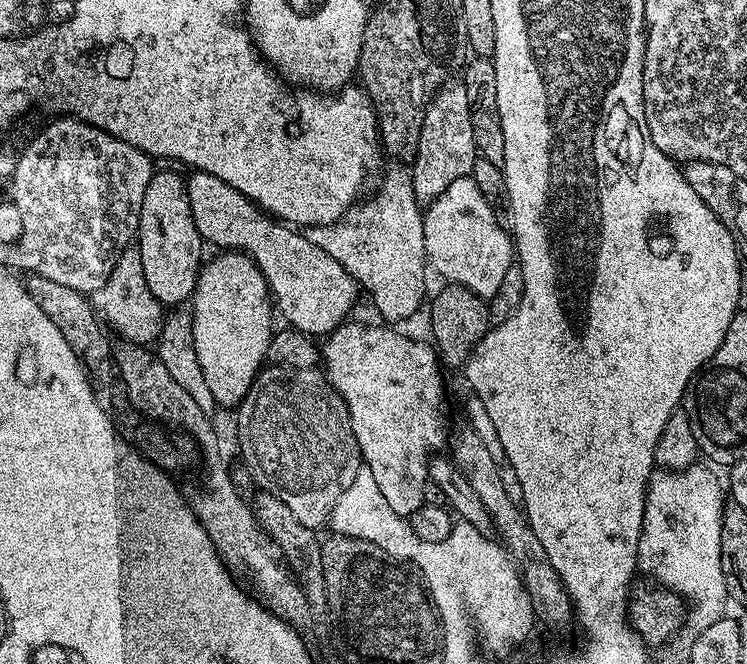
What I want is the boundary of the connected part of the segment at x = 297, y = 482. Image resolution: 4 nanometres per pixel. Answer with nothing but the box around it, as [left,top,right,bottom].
[236,366,362,530]

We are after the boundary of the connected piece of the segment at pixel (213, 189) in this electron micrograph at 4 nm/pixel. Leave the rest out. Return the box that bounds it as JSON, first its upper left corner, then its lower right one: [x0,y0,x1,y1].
[186,171,362,338]

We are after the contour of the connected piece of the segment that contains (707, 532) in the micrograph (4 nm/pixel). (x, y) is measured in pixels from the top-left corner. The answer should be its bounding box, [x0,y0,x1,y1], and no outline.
[638,462,730,630]

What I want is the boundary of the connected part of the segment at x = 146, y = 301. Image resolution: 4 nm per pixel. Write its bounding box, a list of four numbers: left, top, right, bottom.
[94,250,165,345]

